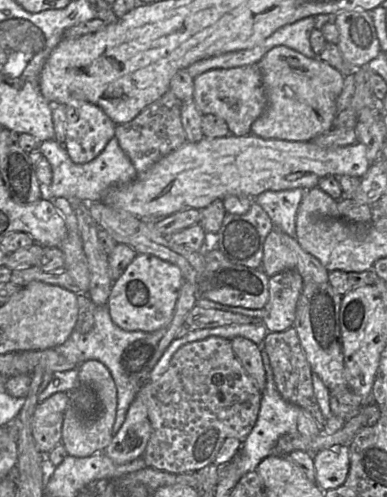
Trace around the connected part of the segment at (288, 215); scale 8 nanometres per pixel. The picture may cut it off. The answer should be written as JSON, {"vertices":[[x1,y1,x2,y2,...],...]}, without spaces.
{"vertices":[[302,188,267,190,254,201,269,215,276,230,296,239,296,216,305,192]]}

